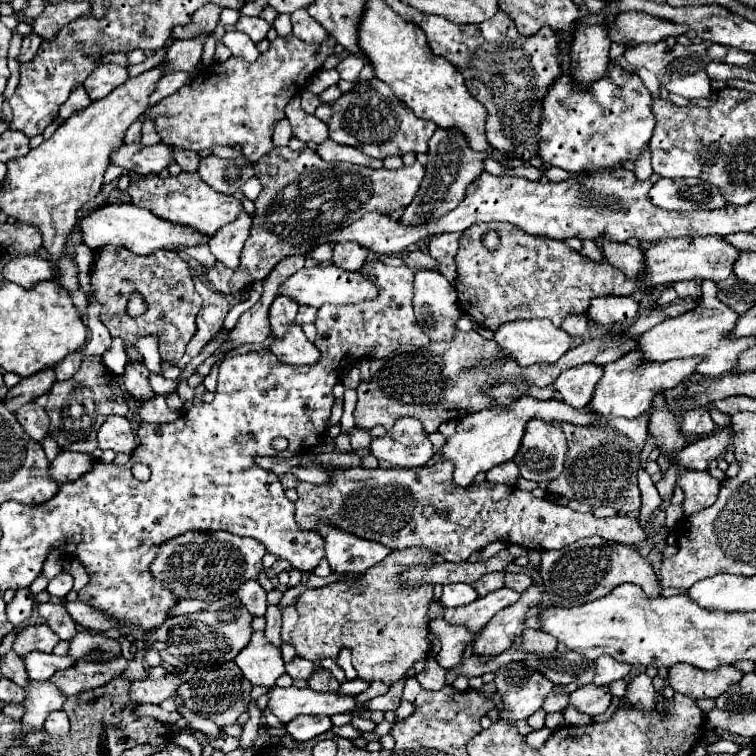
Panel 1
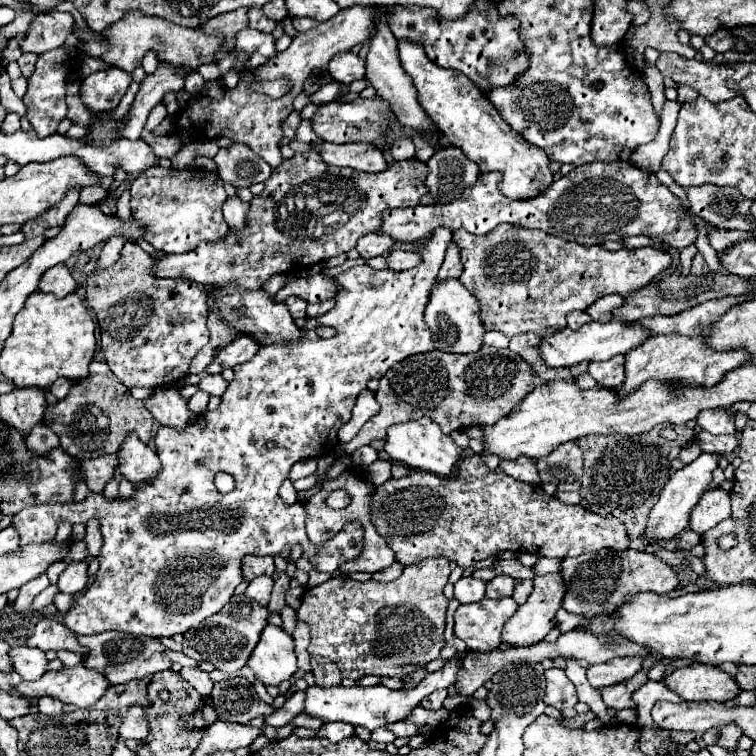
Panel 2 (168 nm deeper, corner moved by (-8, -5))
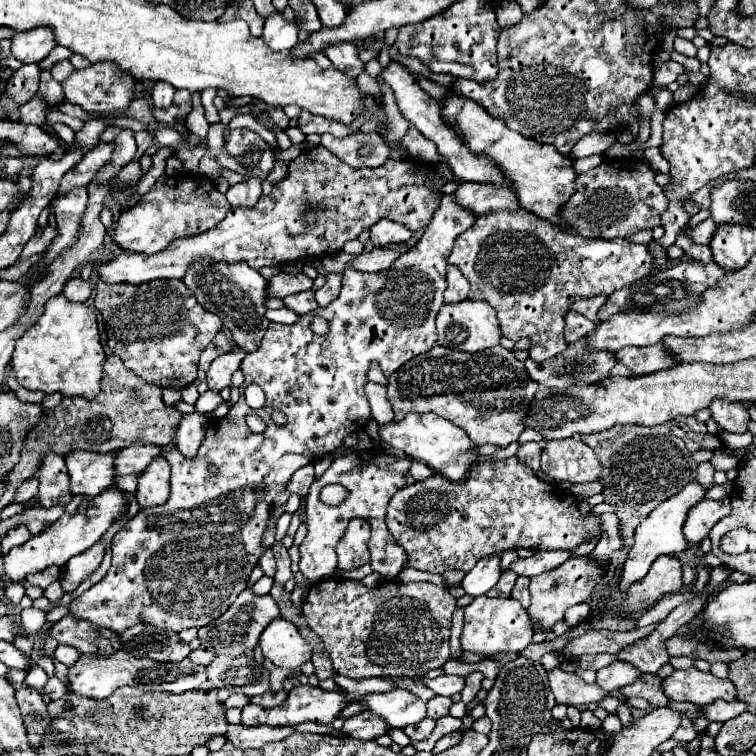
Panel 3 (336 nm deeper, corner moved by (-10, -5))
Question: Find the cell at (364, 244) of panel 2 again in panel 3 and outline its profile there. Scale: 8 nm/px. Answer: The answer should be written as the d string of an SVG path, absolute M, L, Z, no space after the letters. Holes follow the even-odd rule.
M382 219L370 229L370 239L376 247L386 247L390 243L404 243L412 237L412 231L408 227L402 227L402 223L394 223L392 219Z

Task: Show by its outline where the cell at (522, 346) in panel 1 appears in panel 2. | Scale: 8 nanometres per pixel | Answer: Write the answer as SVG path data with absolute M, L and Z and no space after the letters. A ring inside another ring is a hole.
M612 319L610 323L588 323L576 331L564 327L564 329L552 329L548 327L546 335L538 339L540 357L548 367L572 367L580 361L606 361L612 359L618 353L628 353L630 349L638 347L648 333L642 327L634 327L632 323L622 323L620 319Z

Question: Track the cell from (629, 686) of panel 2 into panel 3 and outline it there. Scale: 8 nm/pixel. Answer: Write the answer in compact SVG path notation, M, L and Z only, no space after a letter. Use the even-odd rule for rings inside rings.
M640 673L640 677L632 685L626 685L622 693L626 699L642 697L656 707L664 707L668 703L668 697L662 691L662 677L652 673Z

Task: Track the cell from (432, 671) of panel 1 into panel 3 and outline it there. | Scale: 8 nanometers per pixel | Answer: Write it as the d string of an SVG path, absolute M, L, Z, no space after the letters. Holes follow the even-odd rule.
M434 697L434 699L430 699L428 701L428 717L434 719L434 721L446 717L450 713L450 705L452 705L450 697Z

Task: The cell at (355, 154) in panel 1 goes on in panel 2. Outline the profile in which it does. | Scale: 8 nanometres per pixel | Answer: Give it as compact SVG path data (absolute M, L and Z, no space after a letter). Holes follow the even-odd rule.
M314 143L320 157L328 165L340 165L340 167L352 167L358 171L368 173L380 173L388 165L382 157L382 153L366 143L346 143L346 145L334 145L334 143Z

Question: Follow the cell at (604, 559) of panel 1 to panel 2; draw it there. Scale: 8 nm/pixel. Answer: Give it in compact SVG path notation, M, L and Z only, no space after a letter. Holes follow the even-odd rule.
M600 549L594 553L584 553L580 557L562 559L560 575L566 583L566 595L562 607L570 613L582 617L594 617L598 613L612 613L618 605L626 603L638 591L652 591L658 595L666 595L676 589L678 577L670 565L666 565L660 557L636 549L612 551Z

